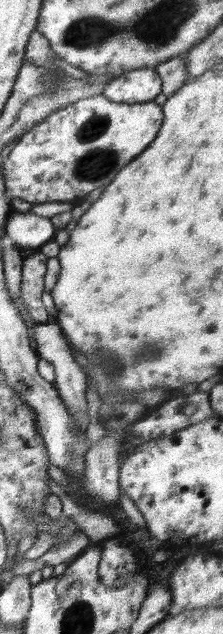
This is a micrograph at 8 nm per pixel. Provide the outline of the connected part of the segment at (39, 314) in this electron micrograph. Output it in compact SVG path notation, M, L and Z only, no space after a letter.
M43 252L32 254L23 259L22 288L19 297L23 299L28 316L38 323L48 320L48 312L40 300L44 290L44 272L46 272L46 255Z

